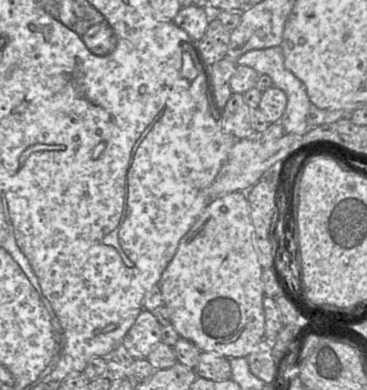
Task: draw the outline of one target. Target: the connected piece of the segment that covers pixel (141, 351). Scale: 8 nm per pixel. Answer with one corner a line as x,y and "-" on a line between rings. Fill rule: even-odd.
142,310
121,344
135,359
146,359
153,347
161,341
161,328
152,312

